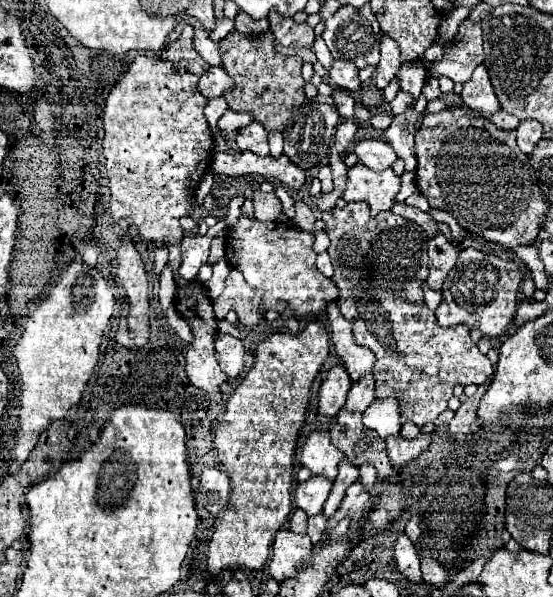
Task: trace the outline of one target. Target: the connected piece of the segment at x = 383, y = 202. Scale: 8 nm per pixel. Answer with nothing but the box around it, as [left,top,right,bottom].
[343,162,401,216]

